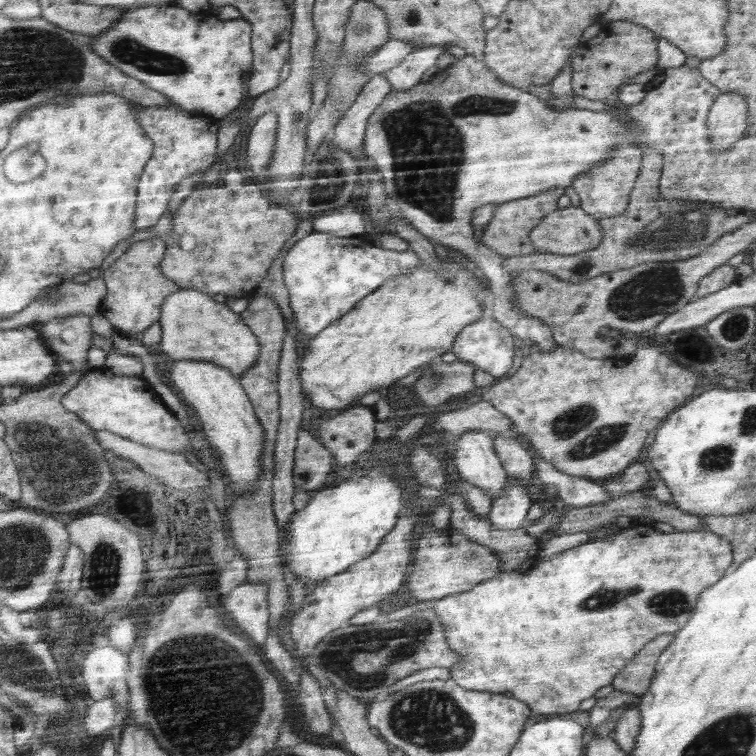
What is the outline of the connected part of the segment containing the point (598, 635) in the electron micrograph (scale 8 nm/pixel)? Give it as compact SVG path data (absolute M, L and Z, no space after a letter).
M638 524L623 528L616 534L607 535L603 539L588 541L568 550L563 550L561 553L554 554L551 560L538 561L538 565L532 572L504 571L499 576L478 584L469 592L448 596L441 600L413 601L408 607L394 608L391 612L380 614L380 621L407 620L408 617L415 616L419 612L434 610L438 618L441 619L442 625L445 626L445 631L448 632L449 646L462 657L458 665L449 668L450 678L456 685L468 690L496 694L510 691L510 694L526 704L534 715L566 715L580 710L583 701L594 697L600 688L611 684L613 678L654 638L664 634L676 635L683 629L689 618L693 616L694 610L697 609L697 602L700 600L701 594L710 586L717 585L725 577L726 572L732 568L733 545L729 539L722 535L702 529L684 531L679 527L672 533L664 533L655 529L651 524Z

